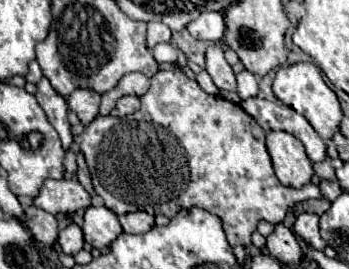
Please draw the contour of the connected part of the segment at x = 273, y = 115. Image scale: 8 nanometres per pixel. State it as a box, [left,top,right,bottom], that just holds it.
[241,97,327,163]

